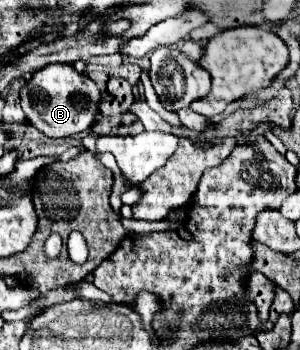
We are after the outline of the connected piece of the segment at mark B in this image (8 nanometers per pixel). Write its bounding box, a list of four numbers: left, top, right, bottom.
[21,64,101,138]

